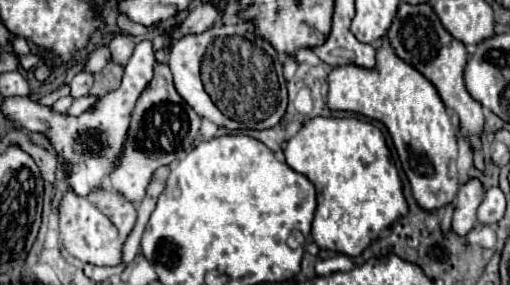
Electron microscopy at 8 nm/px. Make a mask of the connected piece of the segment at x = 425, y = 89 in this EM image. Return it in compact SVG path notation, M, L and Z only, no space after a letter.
M386 38L384 46L376 50L374 70L364 70L354 64L338 66L330 72L328 84L330 90L326 104L330 110L356 112L378 120L388 128L394 148L400 156L402 170L410 180L412 196L422 210L436 212L454 200L460 188L456 172L458 144L444 102L440 100L436 88L422 78L418 70L394 54Z

